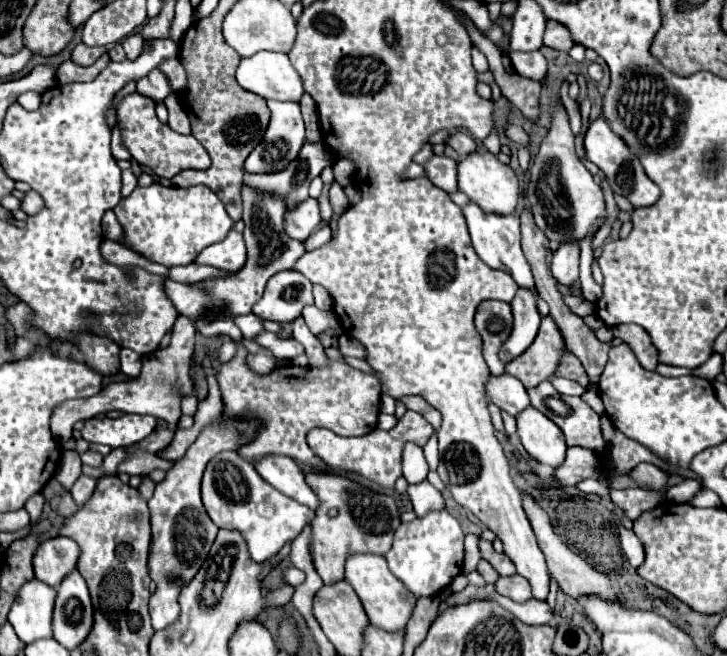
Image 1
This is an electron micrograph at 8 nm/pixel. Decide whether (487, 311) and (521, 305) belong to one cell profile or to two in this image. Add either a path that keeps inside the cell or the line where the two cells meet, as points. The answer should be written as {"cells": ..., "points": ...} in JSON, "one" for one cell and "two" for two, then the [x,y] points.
{"cells":"two","points":[[505,363],[500,358],[499,353],[500,348],[502,348],[502,346],[506,343],[506,340],[508,340],[513,330],[514,315],[510,303]]}

